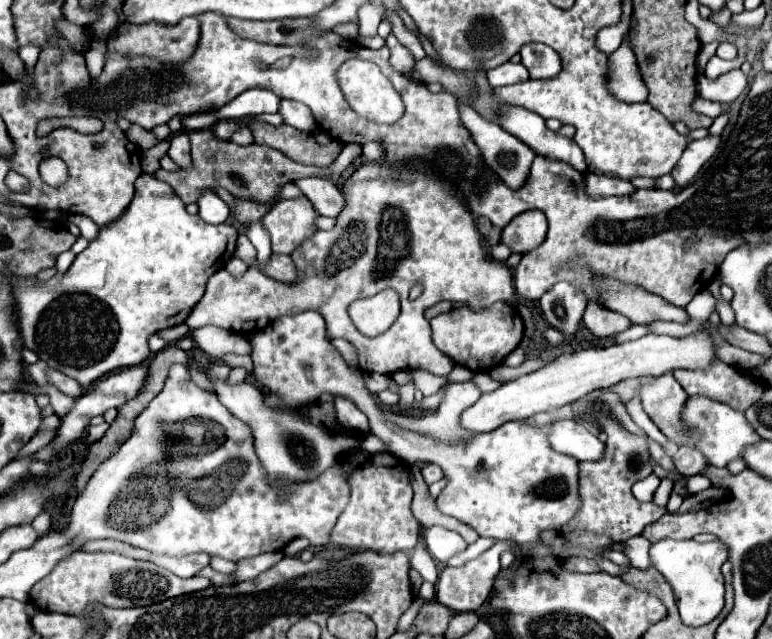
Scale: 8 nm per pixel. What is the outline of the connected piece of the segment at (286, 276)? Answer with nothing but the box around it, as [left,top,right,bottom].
[252,254,296,282]

